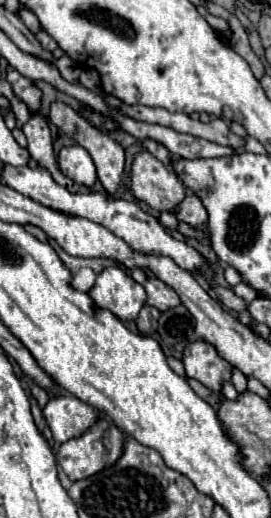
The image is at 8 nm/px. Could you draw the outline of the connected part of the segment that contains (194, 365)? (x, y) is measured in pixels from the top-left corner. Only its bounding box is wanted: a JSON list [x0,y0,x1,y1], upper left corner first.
[184,341,232,393]

